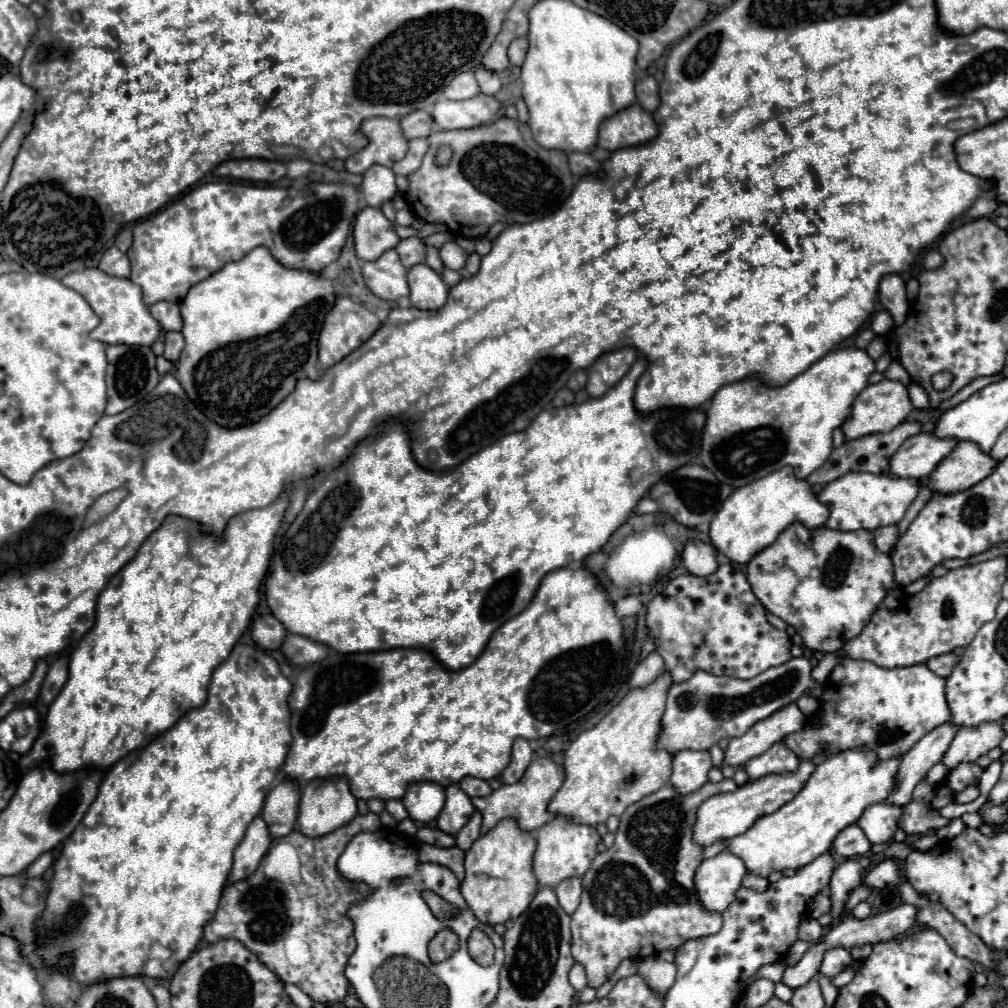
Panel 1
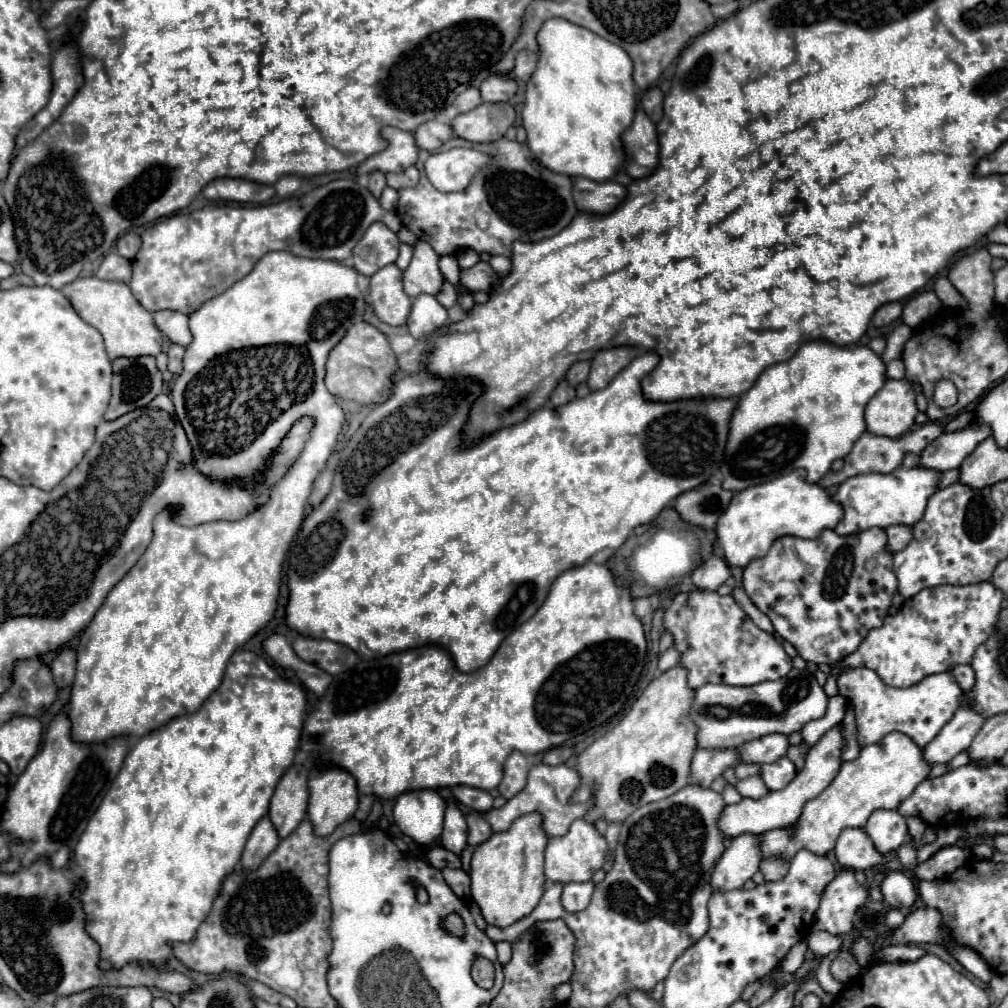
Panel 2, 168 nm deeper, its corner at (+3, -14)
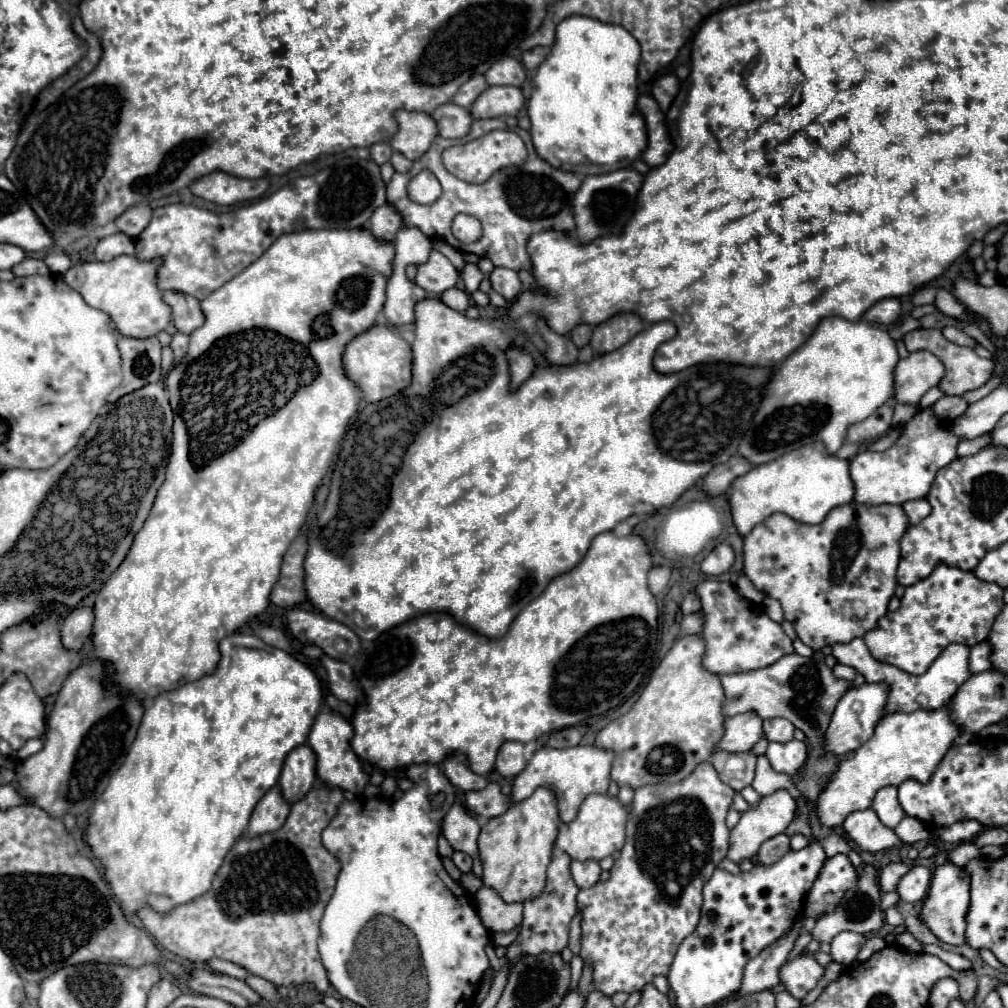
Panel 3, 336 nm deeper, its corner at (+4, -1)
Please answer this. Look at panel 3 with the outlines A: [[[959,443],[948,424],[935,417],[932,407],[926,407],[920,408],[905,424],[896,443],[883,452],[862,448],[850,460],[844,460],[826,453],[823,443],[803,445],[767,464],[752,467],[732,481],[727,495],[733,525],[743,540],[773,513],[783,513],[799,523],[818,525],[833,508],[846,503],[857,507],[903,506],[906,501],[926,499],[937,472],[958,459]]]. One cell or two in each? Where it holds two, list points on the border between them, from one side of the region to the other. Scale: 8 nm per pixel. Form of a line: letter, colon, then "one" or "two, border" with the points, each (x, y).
A: two, border (850, 460), (847, 472), (854, 486), (852, 502)

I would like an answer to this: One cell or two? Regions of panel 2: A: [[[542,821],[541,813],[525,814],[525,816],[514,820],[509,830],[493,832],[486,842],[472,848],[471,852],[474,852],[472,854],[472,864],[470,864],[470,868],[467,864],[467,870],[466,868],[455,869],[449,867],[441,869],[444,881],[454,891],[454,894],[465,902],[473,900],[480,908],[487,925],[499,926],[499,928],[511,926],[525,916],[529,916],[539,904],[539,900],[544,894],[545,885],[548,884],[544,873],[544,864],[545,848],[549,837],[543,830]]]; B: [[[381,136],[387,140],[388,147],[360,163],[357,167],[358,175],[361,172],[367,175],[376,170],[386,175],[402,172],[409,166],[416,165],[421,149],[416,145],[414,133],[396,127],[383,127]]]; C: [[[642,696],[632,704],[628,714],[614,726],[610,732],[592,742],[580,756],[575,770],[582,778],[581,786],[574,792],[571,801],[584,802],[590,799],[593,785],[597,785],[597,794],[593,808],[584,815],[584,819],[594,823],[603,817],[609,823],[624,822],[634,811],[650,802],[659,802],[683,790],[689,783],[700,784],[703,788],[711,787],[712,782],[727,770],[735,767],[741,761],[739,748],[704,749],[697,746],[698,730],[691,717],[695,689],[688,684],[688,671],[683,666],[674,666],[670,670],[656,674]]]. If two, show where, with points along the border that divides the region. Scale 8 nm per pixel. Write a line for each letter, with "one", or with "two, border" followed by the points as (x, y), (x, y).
A: two, border (467, 869), (470, 884), (471, 899)
B: one
C: two, border (698, 748), (692, 755), (690, 763), (690, 782)

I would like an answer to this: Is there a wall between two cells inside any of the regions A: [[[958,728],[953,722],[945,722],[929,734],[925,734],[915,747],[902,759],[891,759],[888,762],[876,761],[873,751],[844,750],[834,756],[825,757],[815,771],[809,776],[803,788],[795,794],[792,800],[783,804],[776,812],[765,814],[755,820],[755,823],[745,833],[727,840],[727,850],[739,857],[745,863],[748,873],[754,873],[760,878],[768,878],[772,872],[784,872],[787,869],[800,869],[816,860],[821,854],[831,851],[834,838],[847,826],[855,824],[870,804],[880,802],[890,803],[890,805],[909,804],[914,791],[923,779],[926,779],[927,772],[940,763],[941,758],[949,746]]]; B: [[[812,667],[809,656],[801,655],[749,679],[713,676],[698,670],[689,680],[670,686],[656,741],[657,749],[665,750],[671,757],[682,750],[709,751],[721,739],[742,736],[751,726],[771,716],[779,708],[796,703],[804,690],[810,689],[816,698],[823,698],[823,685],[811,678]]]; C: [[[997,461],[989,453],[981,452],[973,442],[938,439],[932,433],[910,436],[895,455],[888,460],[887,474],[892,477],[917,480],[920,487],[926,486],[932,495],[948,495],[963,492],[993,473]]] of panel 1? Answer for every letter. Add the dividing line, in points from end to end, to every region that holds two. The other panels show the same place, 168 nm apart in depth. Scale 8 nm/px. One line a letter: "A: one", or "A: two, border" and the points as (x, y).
A: two, border (900, 759), (892, 777), (893, 787), (886, 795), (884, 801)
B: one
C: two, border (957, 443), (925, 477), (918, 481)

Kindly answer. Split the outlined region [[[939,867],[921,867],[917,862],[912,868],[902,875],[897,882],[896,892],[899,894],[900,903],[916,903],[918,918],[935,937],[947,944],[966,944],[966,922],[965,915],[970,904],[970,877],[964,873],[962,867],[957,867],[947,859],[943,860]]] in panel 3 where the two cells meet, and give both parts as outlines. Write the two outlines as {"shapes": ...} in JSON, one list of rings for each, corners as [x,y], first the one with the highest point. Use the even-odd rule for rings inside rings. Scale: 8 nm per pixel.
{"shapes":[[[[947,859],[943,865],[932,867],[932,877],[927,895],[918,906],[918,918],[935,937],[947,944],[966,944],[966,922],[965,915],[970,904],[970,877],[964,873],[962,867],[957,867]]],[[[917,862],[912,868],[902,875],[897,882],[896,892],[899,894],[900,903],[916,903],[919,906],[922,899],[927,895],[931,883],[932,869],[921,867],[921,862]]]]}

